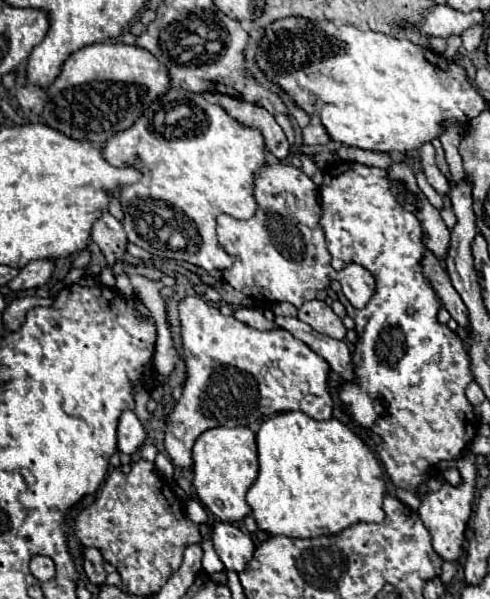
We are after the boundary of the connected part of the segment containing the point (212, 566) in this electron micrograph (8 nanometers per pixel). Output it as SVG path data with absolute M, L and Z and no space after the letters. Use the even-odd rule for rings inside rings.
M202 524L202 536L204 536L204 542L202 542L202 548L204 548L204 558L202 558L202 568L208 572L208 574L216 574L216 572L226 572L224 564L220 562L218 554L214 552L214 546L208 538L208 526Z

